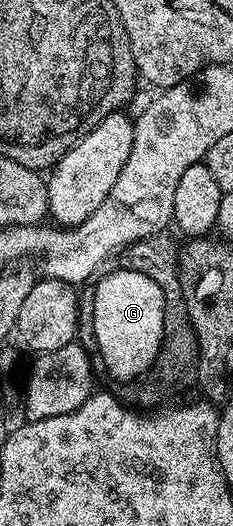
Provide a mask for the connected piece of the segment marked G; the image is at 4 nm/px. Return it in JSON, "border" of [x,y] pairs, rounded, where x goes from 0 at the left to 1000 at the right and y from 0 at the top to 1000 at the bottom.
{"border":[[[481,515],[468,523],[429,525],[412,538],[416,548],[399,553],[399,644],[416,650],[416,667],[433,673],[438,686],[451,688],[451,705],[472,713],[472,722],[511,728],[545,728],[575,721],[597,721],[678,688],[674,681],[691,675],[691,650],[704,644],[712,650],[717,644],[717,601],[708,595],[700,549],[682,549],[682,542],[665,542],[665,534],[648,534],[648,527],[631,527],[614,519],[579,519],[575,515]]]}

